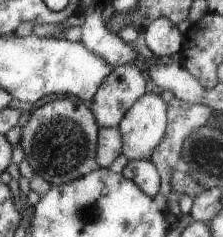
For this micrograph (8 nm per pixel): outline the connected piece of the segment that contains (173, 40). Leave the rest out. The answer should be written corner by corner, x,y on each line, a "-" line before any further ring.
158,18
141,32
141,41
161,61
167,61
169,56
180,53
184,35
168,18

